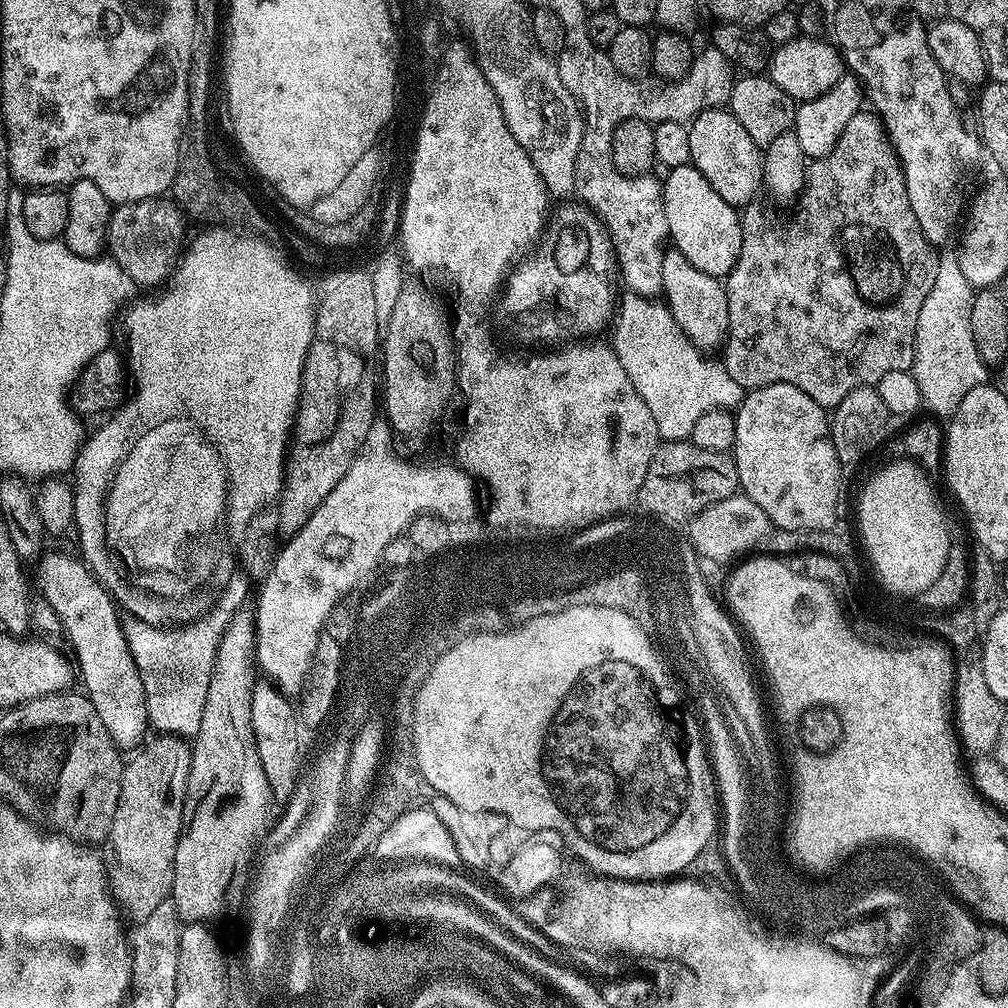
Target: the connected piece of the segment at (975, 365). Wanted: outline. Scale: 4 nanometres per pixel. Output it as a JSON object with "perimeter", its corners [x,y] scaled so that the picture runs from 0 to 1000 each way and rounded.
{"perimeter":[[[947,249],[932,251],[931,272],[915,308],[911,308],[909,320],[909,346],[903,366],[911,379],[913,396],[929,415],[942,415],[954,403],[954,395],[966,387],[966,383],[981,380],[981,362],[974,359],[970,345],[966,343],[966,331],[962,331],[962,304],[966,287],[954,273]]]}

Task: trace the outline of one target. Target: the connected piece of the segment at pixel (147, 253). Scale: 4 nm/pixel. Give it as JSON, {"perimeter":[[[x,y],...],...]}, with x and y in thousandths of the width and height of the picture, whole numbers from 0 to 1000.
{"perimeter":[[[116,202],[111,207],[107,221],[105,250],[117,264],[129,272],[132,283],[159,282],[170,275],[179,262],[176,246],[179,244],[180,221],[175,208],[167,202],[139,202],[129,206],[126,202]]]}

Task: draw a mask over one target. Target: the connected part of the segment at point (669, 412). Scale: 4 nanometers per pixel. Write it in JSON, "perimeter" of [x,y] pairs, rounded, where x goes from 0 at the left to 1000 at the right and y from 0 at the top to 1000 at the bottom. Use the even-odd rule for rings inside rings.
{"perimeter":[[[616,293],[605,344],[613,359],[617,359],[617,367],[621,367],[625,379],[629,379],[629,387],[637,391],[637,399],[641,399],[649,414],[656,438],[683,437],[700,407],[733,405],[740,386],[724,375],[717,360],[701,361],[699,352],[677,331],[665,308],[658,301],[651,301],[655,300],[642,294]]]}

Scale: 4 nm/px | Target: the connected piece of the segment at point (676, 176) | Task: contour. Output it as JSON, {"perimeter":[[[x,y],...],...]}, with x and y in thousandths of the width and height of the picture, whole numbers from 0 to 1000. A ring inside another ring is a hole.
{"perimeter":[[[686,163],[666,168],[660,175],[663,176],[658,176],[657,186],[666,245],[681,252],[682,258],[696,272],[721,275],[736,248],[735,211],[719,200]]]}

